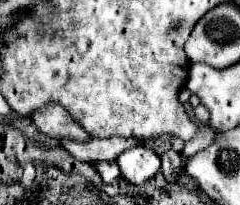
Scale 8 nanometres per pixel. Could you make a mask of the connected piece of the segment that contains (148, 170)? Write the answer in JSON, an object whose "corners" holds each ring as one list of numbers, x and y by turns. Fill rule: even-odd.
{"corners":[[137,144,133,148,127,148,125,152,121,152,117,156,117,164,121,168,121,176,127,178,131,184,139,186,143,184,147,178,155,176,161,160,155,154,155,150,149,144]]}

